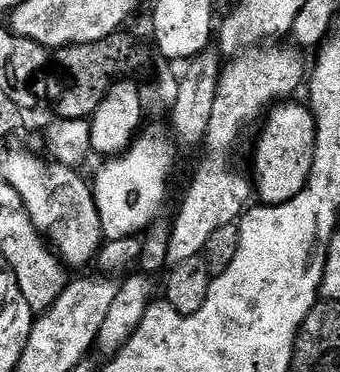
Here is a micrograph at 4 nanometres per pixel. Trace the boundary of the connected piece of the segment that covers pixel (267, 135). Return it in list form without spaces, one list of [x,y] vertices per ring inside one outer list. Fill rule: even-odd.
[[[281,103],[276,106],[264,118],[260,126],[261,138],[257,141],[257,162],[253,165],[252,180],[255,182],[255,193],[264,204],[282,205],[295,195],[299,195],[309,182],[309,172],[313,170],[313,152],[317,143],[317,121],[313,117],[312,109],[301,105],[289,105],[293,103]]]

